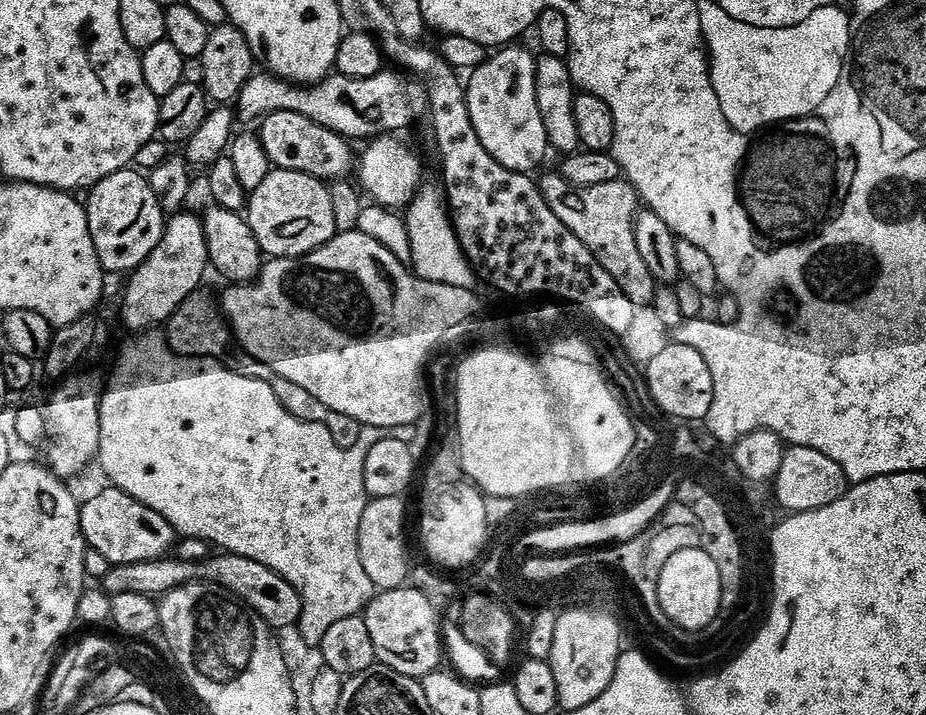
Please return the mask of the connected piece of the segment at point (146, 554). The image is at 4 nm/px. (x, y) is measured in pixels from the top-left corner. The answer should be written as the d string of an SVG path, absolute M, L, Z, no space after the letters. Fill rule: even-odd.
M111 486L105 492L86 499L80 505L80 525L84 542L88 548L98 550L111 564L149 564L152 560L162 560L173 551L178 540L178 533L172 524L122 490Z

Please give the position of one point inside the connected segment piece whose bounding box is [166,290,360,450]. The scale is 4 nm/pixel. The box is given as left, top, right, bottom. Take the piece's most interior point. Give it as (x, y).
(199, 329)

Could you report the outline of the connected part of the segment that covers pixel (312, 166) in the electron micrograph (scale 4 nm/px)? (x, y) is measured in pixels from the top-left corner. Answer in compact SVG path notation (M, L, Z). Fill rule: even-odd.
M279 112L265 116L259 121L258 128L260 141L273 169L281 172L301 172L325 182L338 181L349 175L347 172L352 168L353 145L329 128L318 126L318 122L302 114Z

